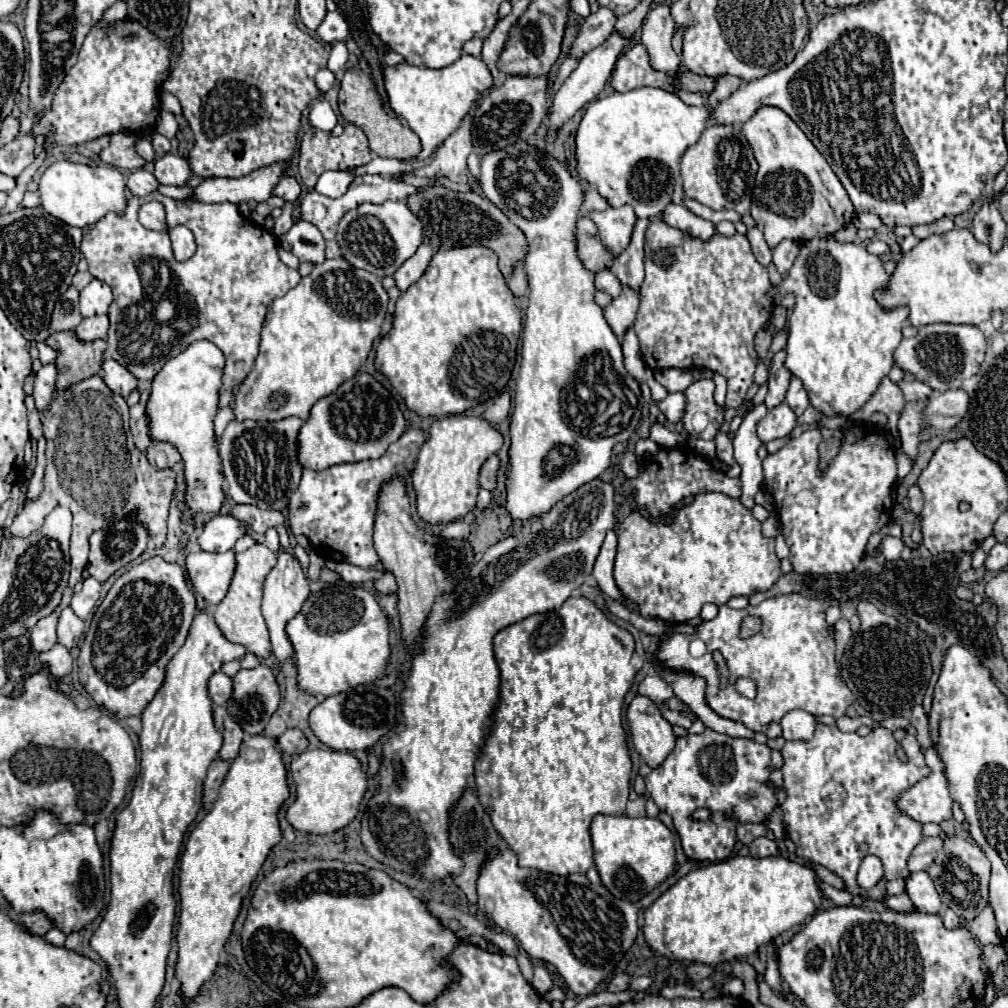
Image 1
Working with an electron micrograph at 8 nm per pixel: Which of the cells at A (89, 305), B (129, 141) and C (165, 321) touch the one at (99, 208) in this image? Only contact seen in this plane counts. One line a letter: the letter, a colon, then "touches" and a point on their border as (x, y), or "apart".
A: apart
B: touches (111, 165)
C: touches (110, 212)

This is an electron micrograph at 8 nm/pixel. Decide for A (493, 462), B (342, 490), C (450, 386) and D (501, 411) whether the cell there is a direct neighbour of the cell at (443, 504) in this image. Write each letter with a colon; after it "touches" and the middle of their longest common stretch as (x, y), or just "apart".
A: touches (480, 469)
B: touches (418, 454)
C: touches (451, 415)
D: touches (487, 419)

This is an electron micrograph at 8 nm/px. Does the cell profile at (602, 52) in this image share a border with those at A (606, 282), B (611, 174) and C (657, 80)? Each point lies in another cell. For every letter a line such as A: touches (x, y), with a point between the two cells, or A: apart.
A: apart
B: touches (591, 101)
C: touches (617, 59)

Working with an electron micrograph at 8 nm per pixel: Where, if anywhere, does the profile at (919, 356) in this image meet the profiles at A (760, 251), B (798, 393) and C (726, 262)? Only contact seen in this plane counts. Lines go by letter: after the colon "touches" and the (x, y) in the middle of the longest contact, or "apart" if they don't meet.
A: apart
B: apart
C: apart

